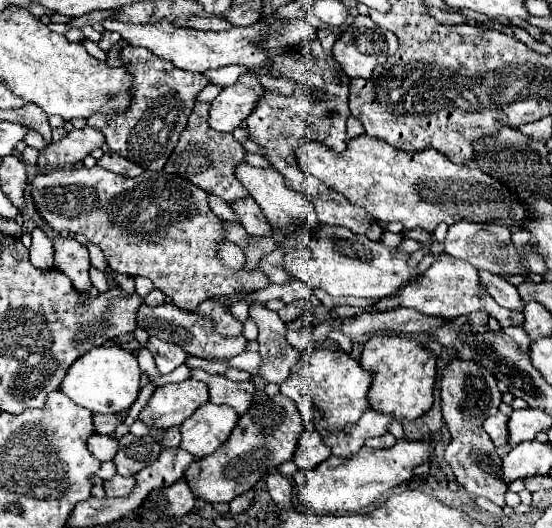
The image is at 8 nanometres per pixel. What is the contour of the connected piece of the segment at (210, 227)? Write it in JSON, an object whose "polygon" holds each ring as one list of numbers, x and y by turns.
{"polygon":[[101,166,93,168,59,168,45,172,33,180,31,196,35,206,39,208,41,216,49,222,55,232,71,232,83,234,89,242,99,246,105,254,109,266,127,276,145,276,149,278,157,290,161,290,173,304,181,310,195,310,203,300,223,294,231,296,239,290,259,290,269,284,267,276,261,270,247,272,247,270,223,270,219,260,215,258,215,240,221,240,221,218,215,216,207,204,207,192,197,188,195,184,167,174,165,170,159,172,143,172,137,178,125,178,103,170]]}

